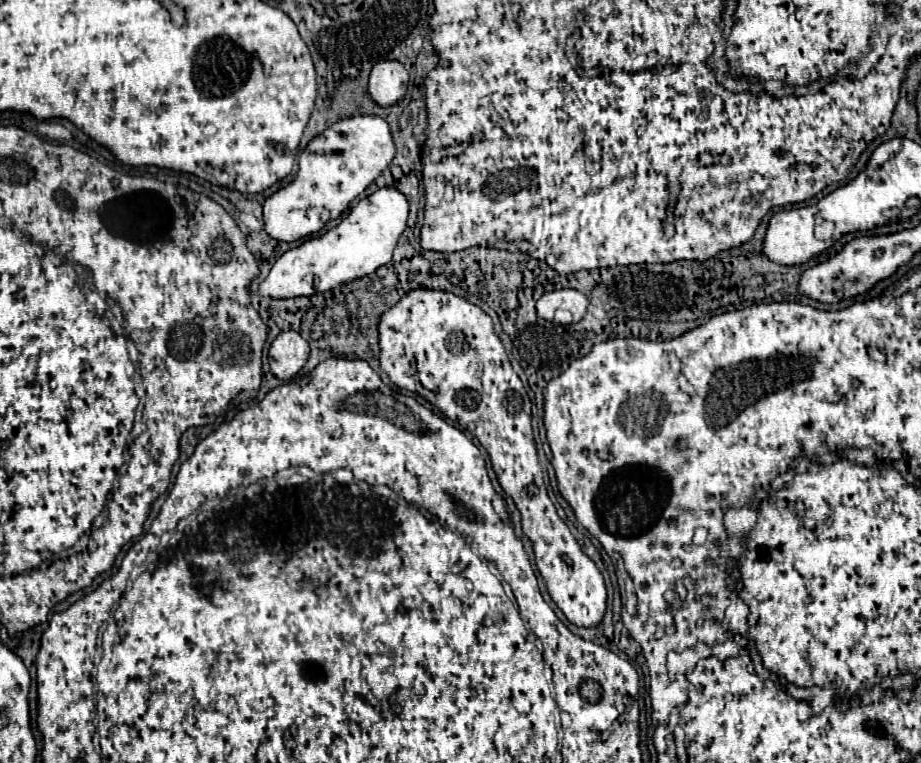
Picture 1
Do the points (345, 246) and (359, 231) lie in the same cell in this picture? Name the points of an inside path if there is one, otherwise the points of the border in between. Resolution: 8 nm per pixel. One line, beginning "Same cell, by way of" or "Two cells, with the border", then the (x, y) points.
Same cell, by way of (351, 239)

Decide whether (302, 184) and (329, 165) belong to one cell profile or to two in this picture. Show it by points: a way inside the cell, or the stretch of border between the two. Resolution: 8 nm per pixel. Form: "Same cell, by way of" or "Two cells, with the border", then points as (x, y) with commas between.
Same cell, by way of (318, 175)

